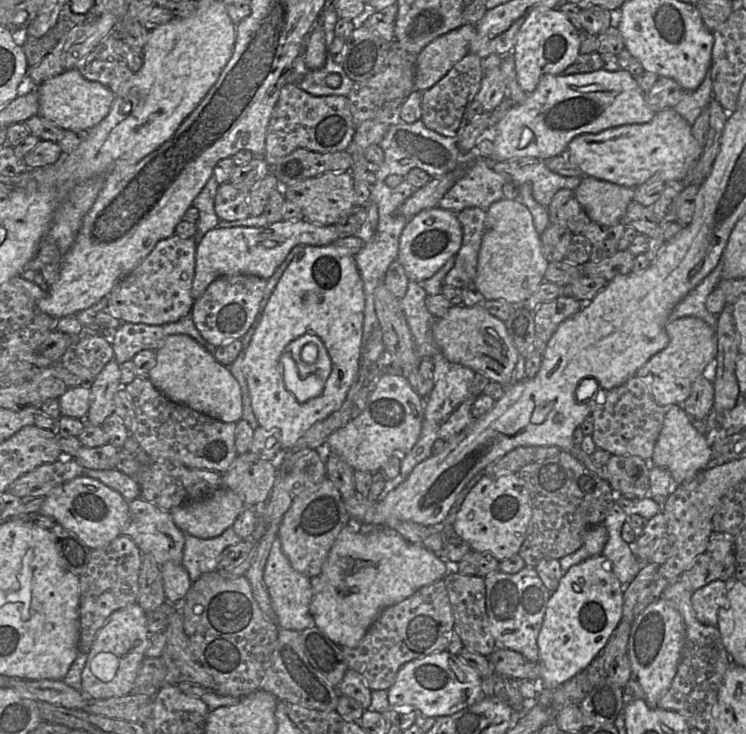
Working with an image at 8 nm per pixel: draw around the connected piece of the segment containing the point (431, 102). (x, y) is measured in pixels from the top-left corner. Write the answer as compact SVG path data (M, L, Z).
M467 53L435 85L422 92L420 120L442 136L456 137L466 127L465 112L480 88L482 77L481 58Z

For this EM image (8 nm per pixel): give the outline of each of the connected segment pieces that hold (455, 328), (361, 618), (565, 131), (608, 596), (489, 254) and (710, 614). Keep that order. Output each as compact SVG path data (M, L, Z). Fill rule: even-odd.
M483 304L473 307L452 305L444 317L435 320L432 336L448 361L468 367L503 386L512 384L519 353L504 322L491 315Z
M351 520L337 536L319 576L310 578L313 596L310 613L315 625L340 647L356 647L387 607L396 605L420 588L444 579L451 566L422 544L412 544L388 527L376 527Z
M601 68L572 75L545 74L525 101L513 105L497 122L492 161L545 161L565 152L576 136L627 124L647 123L654 115L645 101L645 93L626 69L609 72Z
M602 555L588 557L563 573L548 599L537 637L540 685L552 689L586 669L622 619L623 587Z
M503 198L493 202L486 214L474 284L486 300L505 300L520 305L544 281L549 262L542 253L540 235L531 213L519 199Z
M715 580L694 591L691 604L699 622L708 626L718 626L719 610L726 603L730 583Z

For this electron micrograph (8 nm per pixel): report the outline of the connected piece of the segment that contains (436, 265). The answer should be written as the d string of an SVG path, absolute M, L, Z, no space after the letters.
M438 206L422 210L411 217L404 227L399 239L397 260L403 266L409 280L422 283L457 254L462 238L462 227L456 213Z

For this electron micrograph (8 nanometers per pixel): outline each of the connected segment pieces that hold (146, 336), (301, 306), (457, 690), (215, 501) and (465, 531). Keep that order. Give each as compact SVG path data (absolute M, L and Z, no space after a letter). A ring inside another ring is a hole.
M191 315L162 325L123 322L111 331L110 343L118 364L131 360L141 350L158 350L170 335L185 334L192 337L214 355L216 346L208 343L195 327Z
M334 245L304 246L280 277L249 342L242 372L259 426L267 431L279 430L282 449L293 448L313 424L338 410L344 402L359 370L364 308L363 281L354 256ZM304 334L317 336L329 354L331 371L326 380L317 373L311 373L302 379L297 361L288 352L288 344Z
M447 650L405 663L388 689L390 708L413 709L426 716L453 715L486 697L481 689L482 678L459 656Z
M221 487L202 499L170 509L175 524L198 538L214 538L231 527L246 507L243 500L227 487Z
M517 474L498 477L482 476L465 497L453 522L453 532L465 541L472 551L492 555L496 560L504 561L518 553L531 518L530 498L524 482Z

